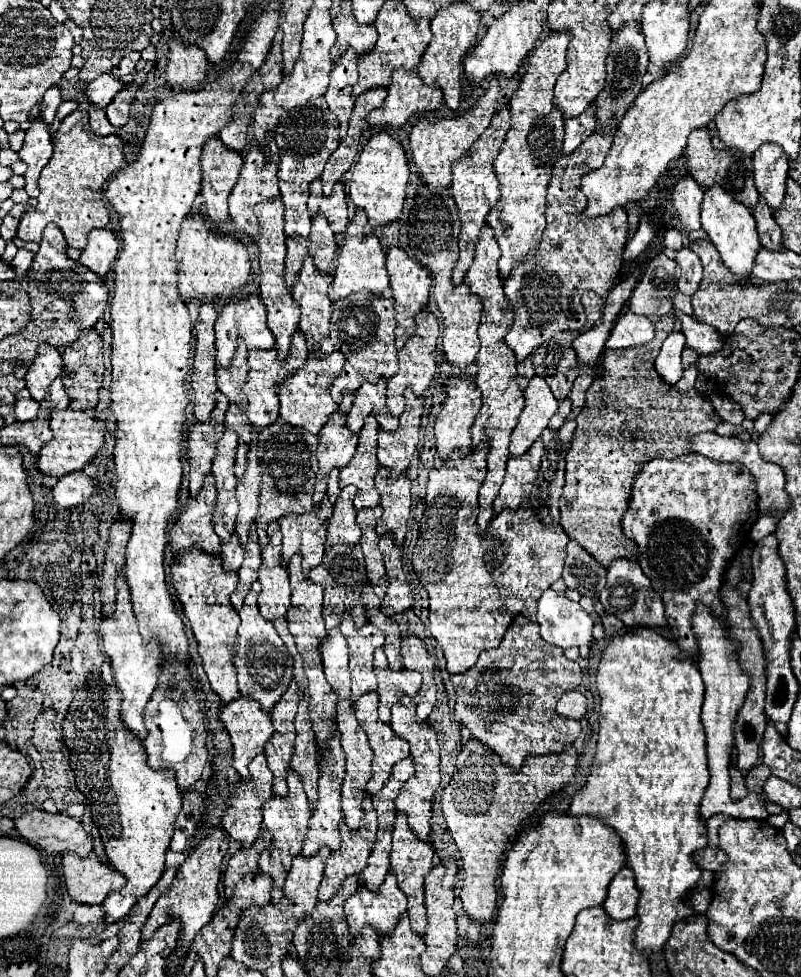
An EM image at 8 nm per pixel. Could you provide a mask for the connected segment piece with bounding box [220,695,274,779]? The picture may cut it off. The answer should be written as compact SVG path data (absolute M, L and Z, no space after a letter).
M240 695L238 699L220 705L220 721L224 723L234 747L232 767L242 779L250 779L250 761L254 755L264 751L264 743L274 733L270 715L258 707L256 699L246 699Z

